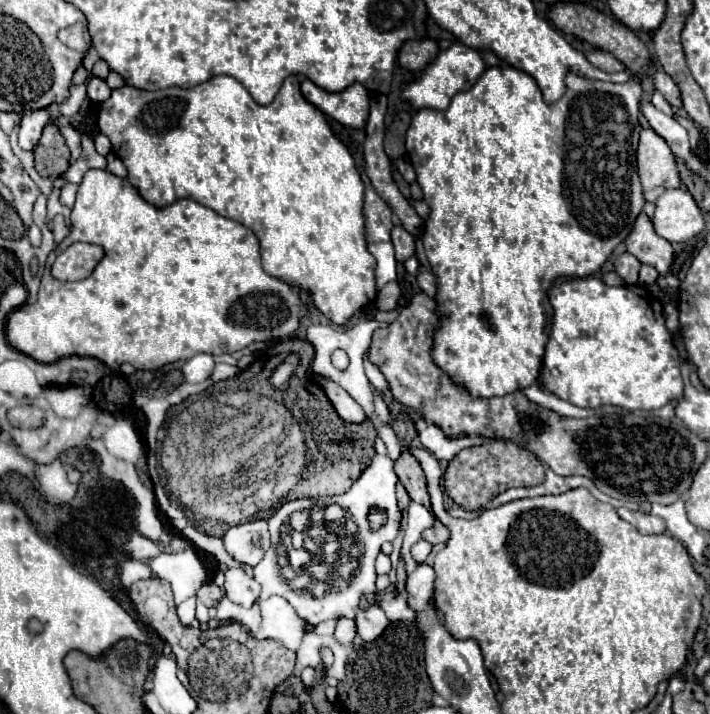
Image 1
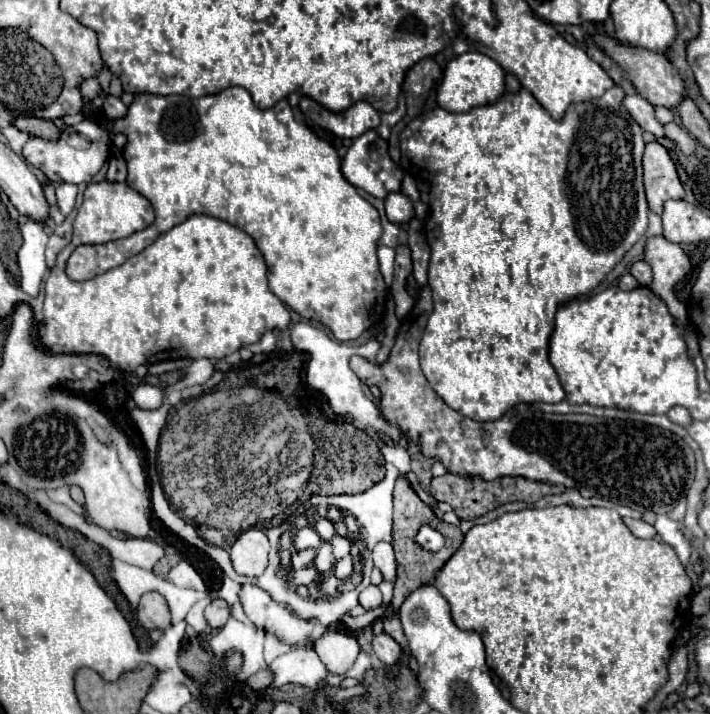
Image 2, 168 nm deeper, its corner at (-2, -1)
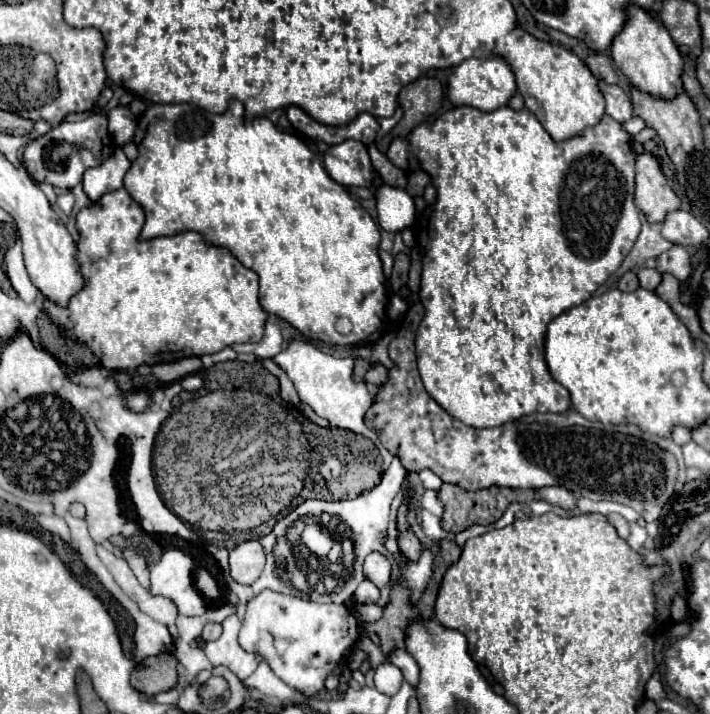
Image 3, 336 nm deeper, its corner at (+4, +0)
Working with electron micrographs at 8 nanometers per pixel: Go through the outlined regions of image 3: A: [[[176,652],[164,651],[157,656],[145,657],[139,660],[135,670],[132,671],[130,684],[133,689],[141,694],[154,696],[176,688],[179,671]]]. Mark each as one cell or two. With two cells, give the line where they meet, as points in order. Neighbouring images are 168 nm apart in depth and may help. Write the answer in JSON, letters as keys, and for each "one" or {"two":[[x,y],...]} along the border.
{"A":"one"}

